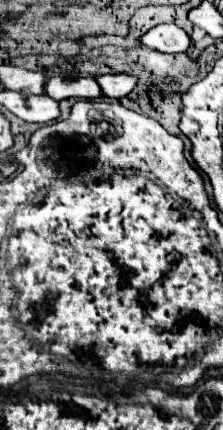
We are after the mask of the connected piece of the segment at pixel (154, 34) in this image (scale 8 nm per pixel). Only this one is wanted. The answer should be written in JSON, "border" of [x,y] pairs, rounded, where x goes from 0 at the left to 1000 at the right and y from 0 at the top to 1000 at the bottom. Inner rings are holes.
{"border":[[[726,56],[726,60],[691,60],[646,84],[628,84],[628,102],[682,116],[709,116],[709,121],[798,126],[798,121],[843,116],[852,88],[789,56]]]}

